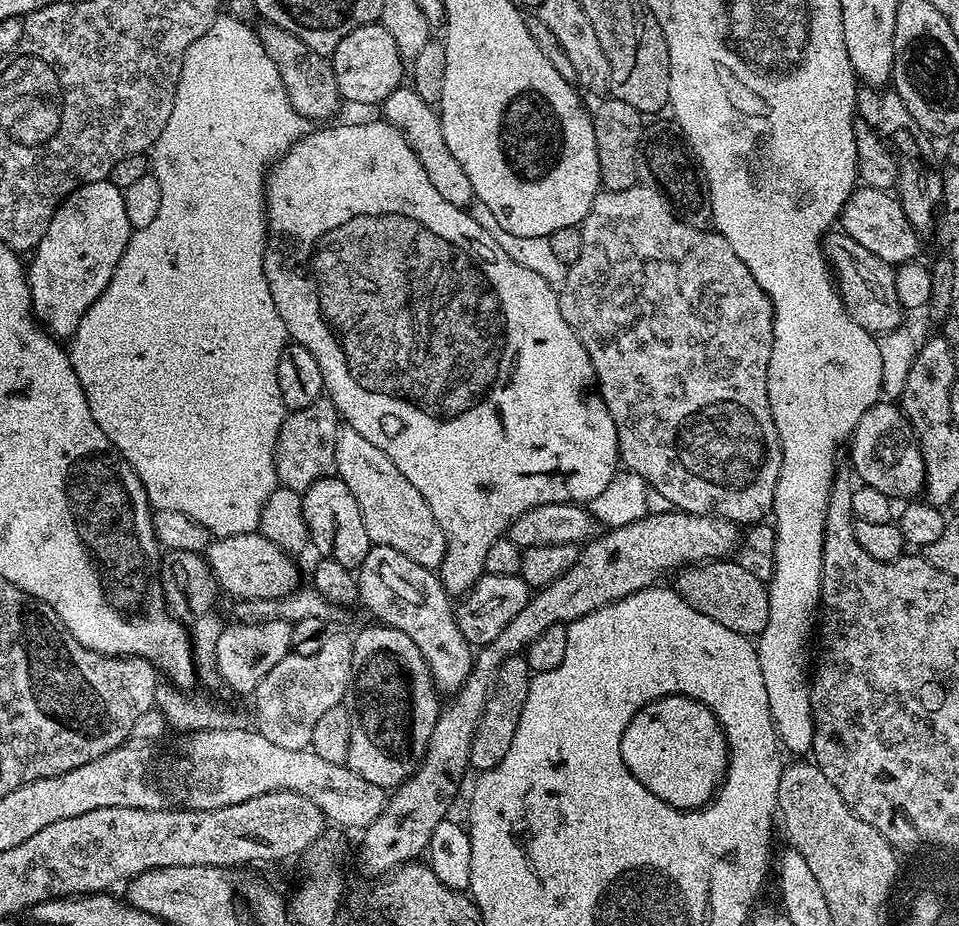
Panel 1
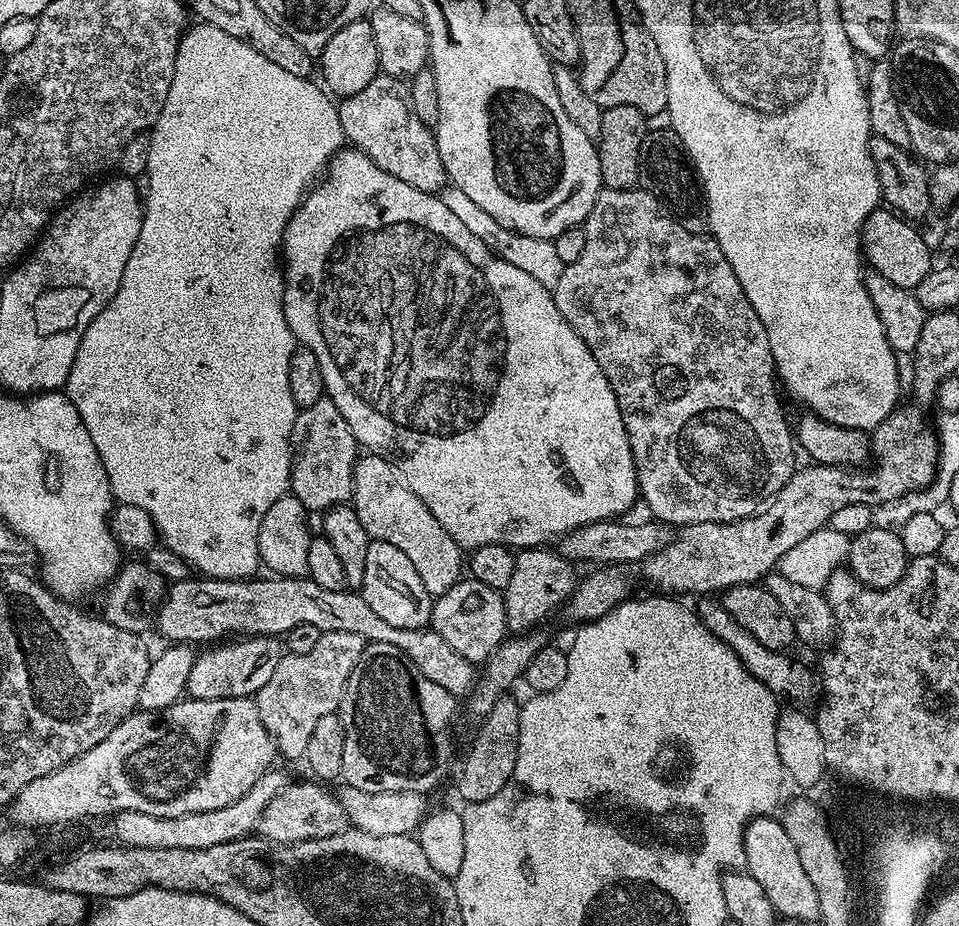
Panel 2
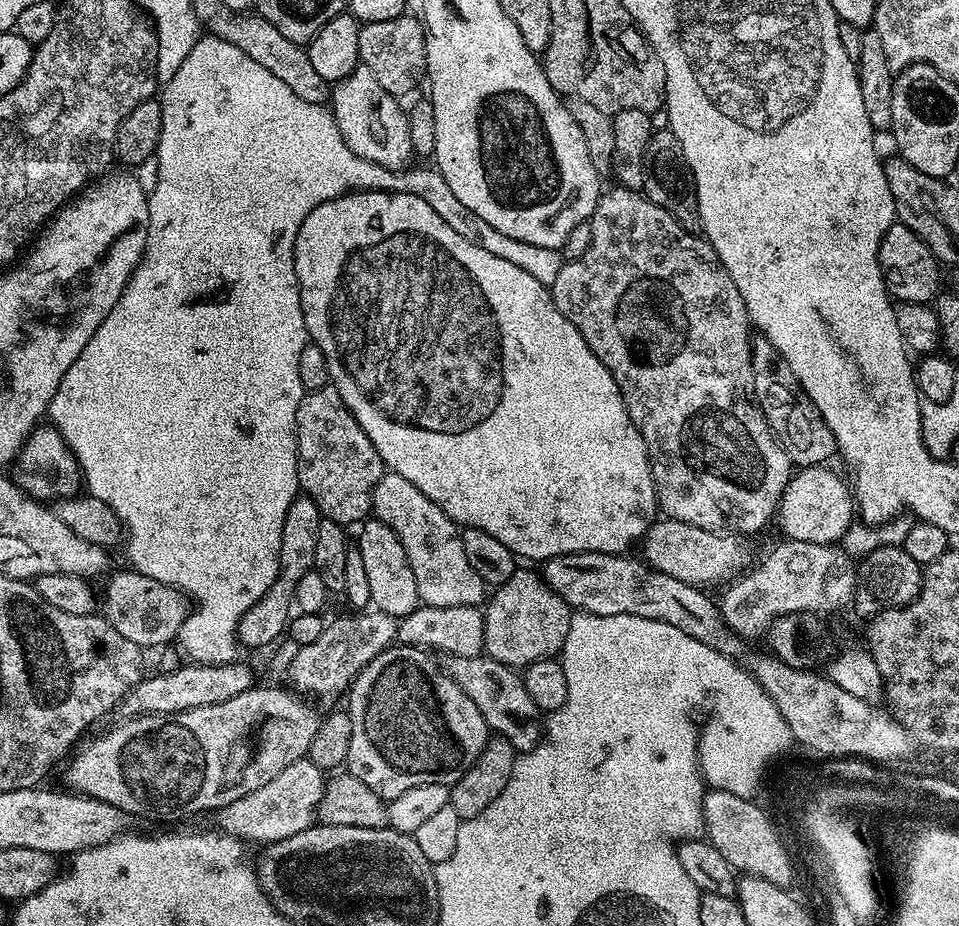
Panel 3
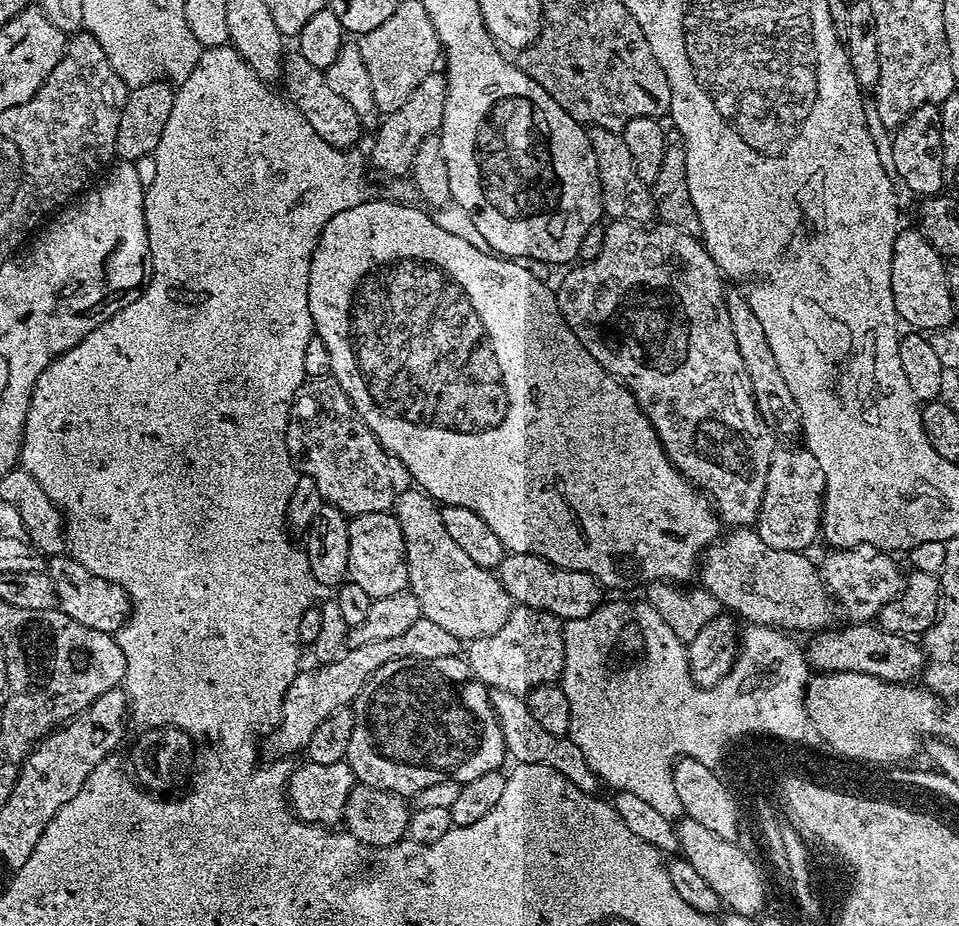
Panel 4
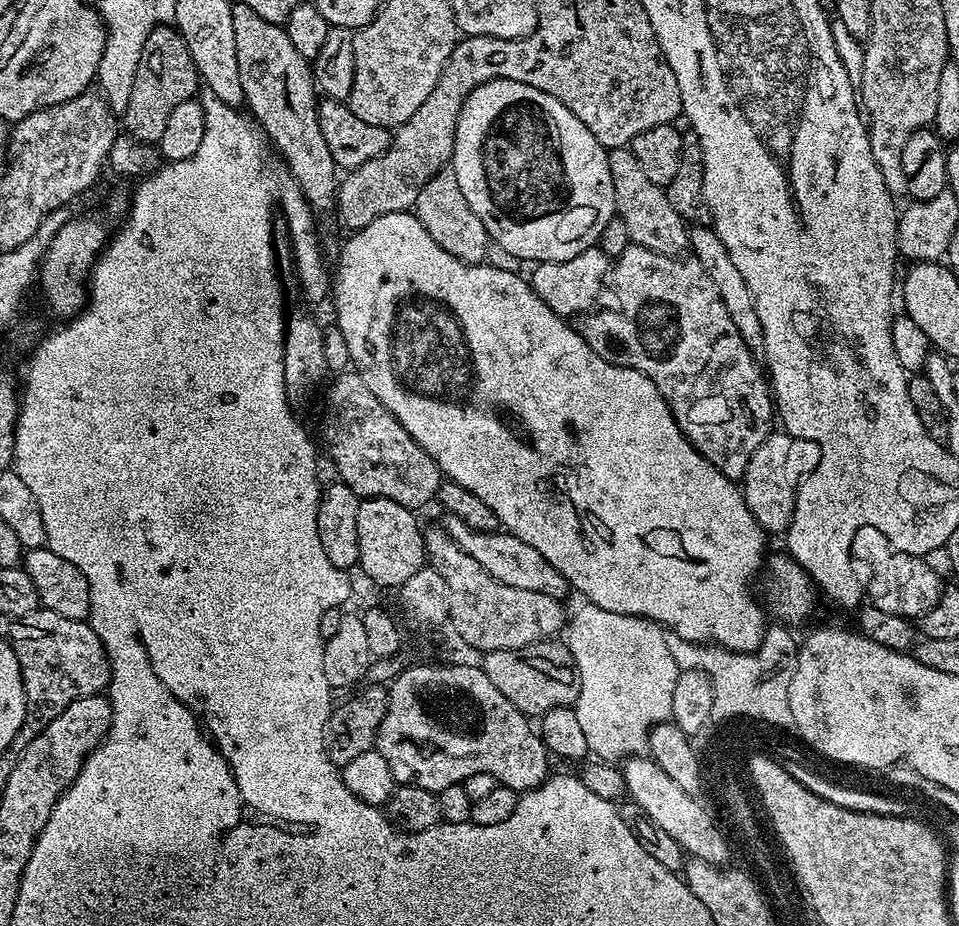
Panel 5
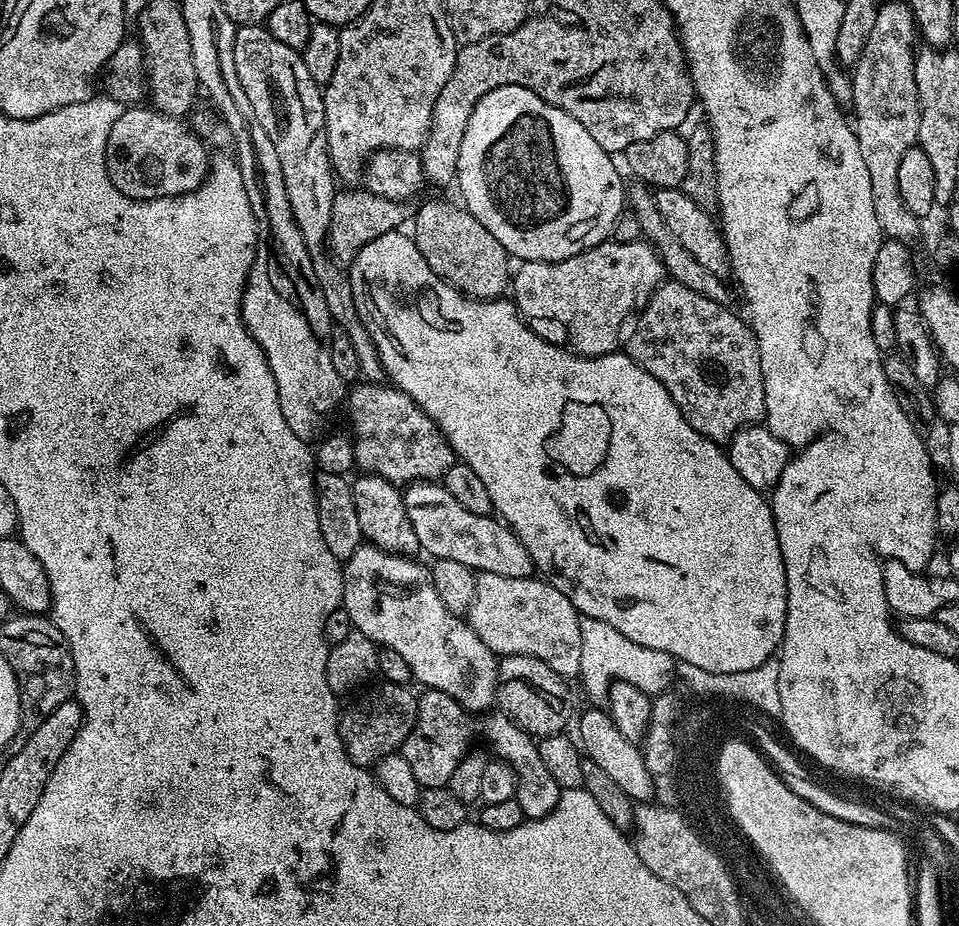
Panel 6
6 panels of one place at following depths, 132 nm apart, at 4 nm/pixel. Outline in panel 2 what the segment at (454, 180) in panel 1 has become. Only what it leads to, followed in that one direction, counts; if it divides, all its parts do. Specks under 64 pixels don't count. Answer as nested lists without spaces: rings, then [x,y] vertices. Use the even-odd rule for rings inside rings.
[[[383,74],[376,76],[370,86],[358,90],[358,94],[343,97],[338,107],[345,141],[365,152],[374,163],[382,166],[382,170],[394,174],[394,178],[402,178],[402,182],[414,186],[414,190],[433,194],[439,193],[449,183],[446,170],[442,166],[442,154],[438,154],[436,133],[431,127],[423,125],[421,119],[414,114],[409,85],[401,77]]]

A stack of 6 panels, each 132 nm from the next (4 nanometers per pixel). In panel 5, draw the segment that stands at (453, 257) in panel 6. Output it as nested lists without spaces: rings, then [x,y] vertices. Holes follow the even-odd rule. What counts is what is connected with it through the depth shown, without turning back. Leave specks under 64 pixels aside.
[[[450,166],[442,167],[426,186],[422,186],[422,194],[418,194],[414,215],[426,226],[426,234],[434,238],[437,248],[443,252],[454,254],[464,264],[479,264],[487,257],[490,247],[488,231],[482,226],[478,214],[470,210],[470,202],[462,195],[462,186],[458,186],[458,178]]]

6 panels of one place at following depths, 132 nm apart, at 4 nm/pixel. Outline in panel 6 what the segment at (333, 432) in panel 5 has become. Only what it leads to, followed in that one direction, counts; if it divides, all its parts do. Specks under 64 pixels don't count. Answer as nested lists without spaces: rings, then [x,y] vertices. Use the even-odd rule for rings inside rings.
[[[360,382],[353,387],[357,387],[353,390],[353,392],[351,389],[351,391],[347,393],[346,407],[348,406],[348,420],[350,423],[352,423],[350,437],[353,444],[353,458],[355,460],[355,467],[359,469],[361,473],[369,476],[381,476],[397,486],[407,486],[417,482],[439,481],[446,474],[446,470],[450,470],[450,466],[457,464],[458,457],[456,451],[449,446],[448,440],[440,432],[440,427],[438,427],[436,423],[431,420],[431,418],[428,417],[426,413],[420,409],[419,406],[417,406],[409,396],[405,394],[405,392],[401,392],[400,389],[395,386],[387,386],[388,388],[383,388],[384,386],[385,385],[380,382]]]

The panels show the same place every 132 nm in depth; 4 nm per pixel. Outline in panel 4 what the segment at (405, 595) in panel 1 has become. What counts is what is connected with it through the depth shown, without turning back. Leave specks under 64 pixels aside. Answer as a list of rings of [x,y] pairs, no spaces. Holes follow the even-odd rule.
[[[391,511],[375,512],[374,514],[358,514],[351,517],[348,522],[350,530],[350,558],[348,559],[348,580],[351,583],[362,586],[362,590],[366,590],[366,594],[370,594],[373,600],[378,598],[390,598],[390,594],[398,594],[408,588],[408,559],[406,558],[406,542],[402,536],[402,526],[398,526],[395,515]]]

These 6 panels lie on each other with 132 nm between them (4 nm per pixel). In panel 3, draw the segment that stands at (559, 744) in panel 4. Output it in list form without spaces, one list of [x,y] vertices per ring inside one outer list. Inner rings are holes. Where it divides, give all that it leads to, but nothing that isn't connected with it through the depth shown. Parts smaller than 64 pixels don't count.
[[[487,654],[479,656],[449,656],[445,655],[442,660],[442,667],[448,673],[450,679],[458,682],[458,686],[462,686],[462,690],[470,698],[470,702],[474,702],[474,706],[478,706],[478,710],[482,714],[482,718],[488,723],[489,729],[499,736],[504,736],[510,742],[510,746],[516,748],[517,753],[529,752],[542,739],[541,721],[536,721],[535,716],[541,715],[540,707],[534,702],[534,698],[530,698],[530,694],[526,694],[526,686],[524,685],[523,675],[517,669],[512,668],[509,664],[498,662],[494,658],[490,658]]]

